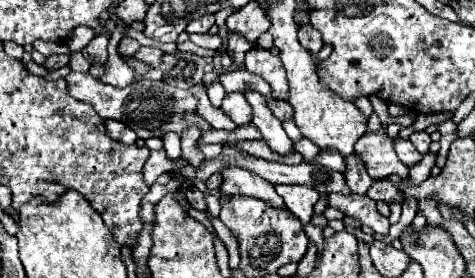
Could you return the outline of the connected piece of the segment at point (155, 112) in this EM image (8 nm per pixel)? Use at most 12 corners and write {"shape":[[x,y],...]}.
{"shape":[[68,73],[68,93],[140,139],[198,125],[198,97],[164,81],[124,89]]}

